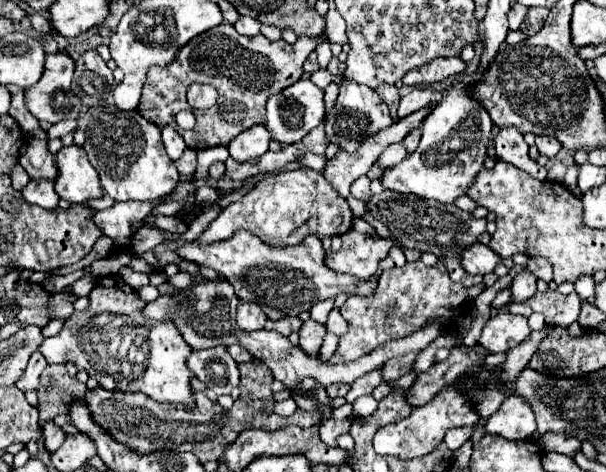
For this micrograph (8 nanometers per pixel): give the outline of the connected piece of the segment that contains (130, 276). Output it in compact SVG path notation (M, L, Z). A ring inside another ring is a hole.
M121 267L119 275L121 275L123 281L127 281L127 285L131 285L133 289L137 289L137 287L149 283L149 275L145 275L145 273L137 273L137 271L133 271L131 267Z

